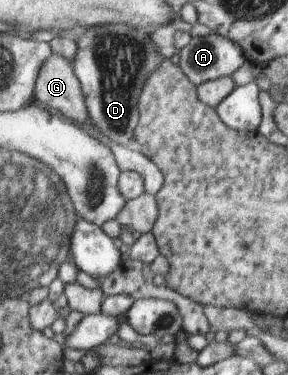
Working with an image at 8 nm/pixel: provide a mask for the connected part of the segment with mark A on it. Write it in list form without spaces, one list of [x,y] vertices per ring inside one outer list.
[[[215,33],[191,37],[178,55],[179,67],[193,86],[231,76],[244,61],[241,50],[231,40]]]

